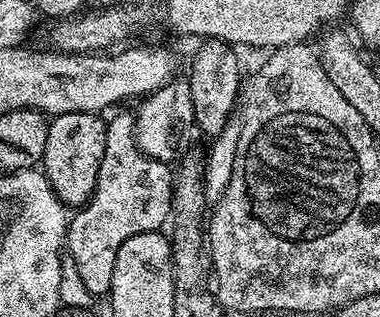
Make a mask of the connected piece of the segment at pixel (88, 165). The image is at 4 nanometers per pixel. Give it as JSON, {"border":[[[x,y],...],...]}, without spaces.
{"border":[[[67,113],[48,122],[42,172],[66,207],[87,205],[96,190],[98,167],[106,151],[106,121],[98,113]]]}

